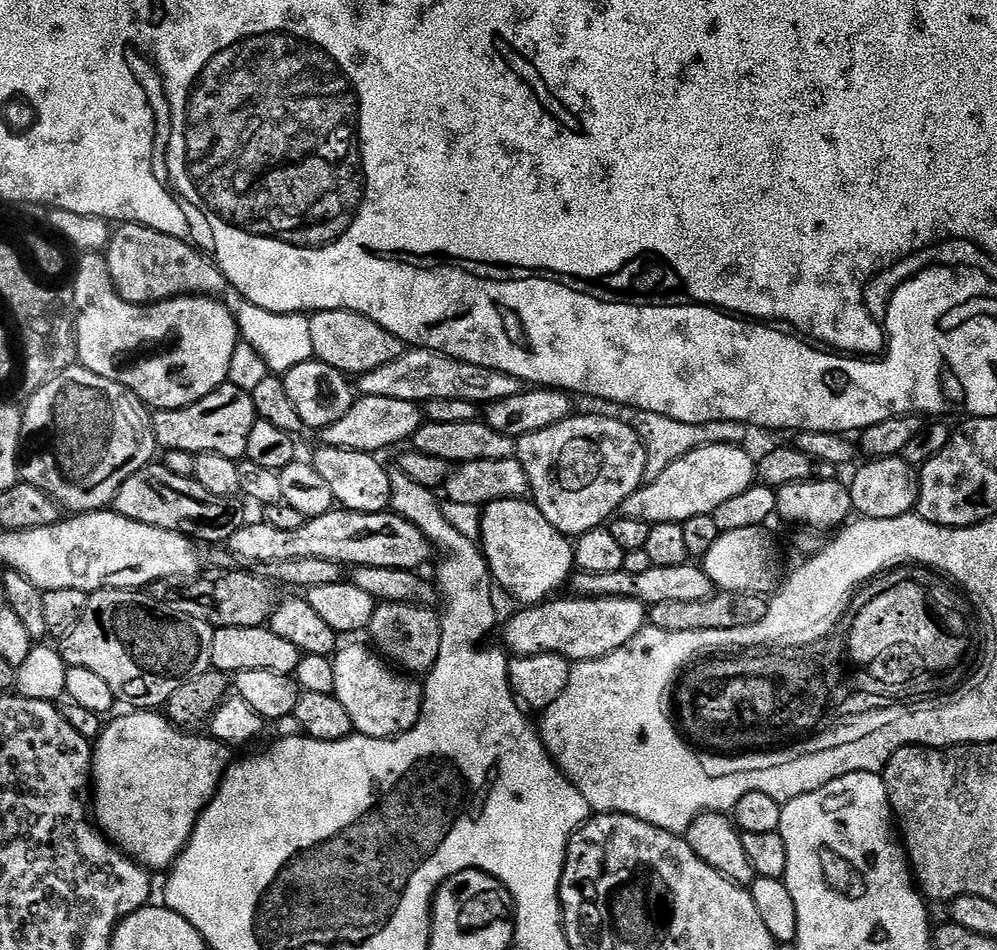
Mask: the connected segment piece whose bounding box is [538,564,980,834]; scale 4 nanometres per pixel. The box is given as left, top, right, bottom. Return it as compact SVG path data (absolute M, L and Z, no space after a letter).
M888 564L888 568L876 568L876 572L872 572L872 576L864 576L864 580L856 580L856 584L852 584L852 592L848 592L848 600L844 600L844 604L840 604L840 617L838 617L836 628L828 628L828 632L824 632L824 636L816 636L816 640L808 640L808 644L744 644L744 648L708 648L708 630L671 632L670 630L658 630L651 626L645 626L641 632L633 631L629 635L626 646L622 646L622 650L614 650L614 654L606 654L597 660L582 660L572 664L570 682L566 682L566 690L562 690L558 702L554 702L549 708L543 709L544 721L538 724L538 731L540 739L544 742L545 750L552 755L552 761L557 764L564 777L571 784L578 786L578 790L582 790L582 798L586 798L586 802L592 807L593 813L633 816L667 832L684 834L703 812L731 813L736 807L738 798L742 798L742 794L761 792L762 794L770 794L770 798L775 800L776 792L796 792L801 796L802 794L810 794L846 774L854 774L856 771L848 768L848 759L846 759L846 746L853 735L852 728L860 727L863 734L874 734L876 733L876 716L884 716L884 712L916 712L917 709L933 709L936 704L946 706L946 702L952 700L956 694L964 696L964 692L972 692L972 688L980 688L980 676L972 682L974 686L966 688L964 670L966 670L966 660L970 660L970 656L966 654L968 650L970 650L970 606L965 593L953 584L947 576L934 572L931 568L919 566L899 568L897 564Z

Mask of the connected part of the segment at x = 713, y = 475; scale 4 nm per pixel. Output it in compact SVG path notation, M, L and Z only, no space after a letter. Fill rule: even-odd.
M738 444L704 445L691 450L684 457L668 466L658 480L641 484L640 488L622 502L619 515L638 518L647 524L674 522L683 524L695 516L710 516L730 498L742 494L757 483L756 460Z

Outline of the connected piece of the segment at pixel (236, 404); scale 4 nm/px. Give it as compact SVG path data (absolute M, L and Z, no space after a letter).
M225 382L221 388L215 388L206 398L194 402L185 408L162 408L152 412L152 425L156 435L157 445L164 452L182 450L192 452L196 457L202 454L222 454L222 458L230 458L239 461L246 457L246 441L250 438L250 430L257 420L255 404L252 401L252 393L238 386Z

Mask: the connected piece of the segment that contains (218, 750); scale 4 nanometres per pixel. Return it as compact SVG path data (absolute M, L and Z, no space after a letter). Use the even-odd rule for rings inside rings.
M128 710L125 713L125 716L120 716L117 720L109 719L105 723L100 739L94 744L96 752L91 753L94 820L111 843L137 860L142 867L168 870L190 842L192 831L203 814L204 807L220 789L224 774L230 767L229 749L220 741L212 739L211 735L196 736L200 734L177 728L167 715L159 711Z

